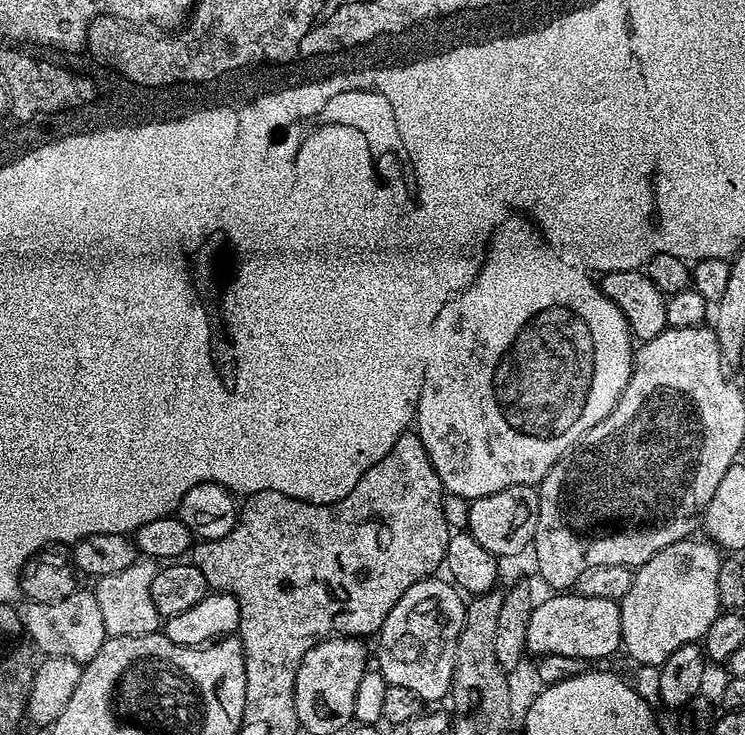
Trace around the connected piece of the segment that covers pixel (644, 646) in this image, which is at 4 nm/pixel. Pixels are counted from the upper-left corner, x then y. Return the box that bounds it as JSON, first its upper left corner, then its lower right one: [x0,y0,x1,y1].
[618,539,722,666]

